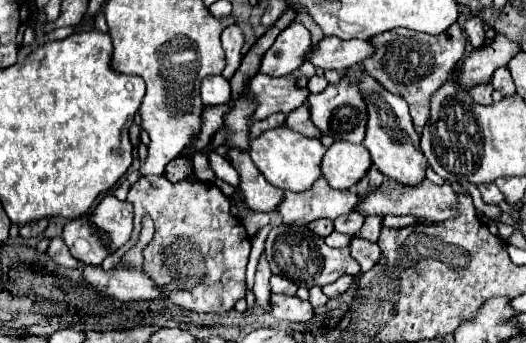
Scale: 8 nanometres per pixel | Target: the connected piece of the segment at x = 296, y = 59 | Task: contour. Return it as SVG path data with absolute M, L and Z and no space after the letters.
M292 22L286 30L278 34L276 42L264 54L260 70L262 74L276 78L288 76L302 66L304 56L310 52L310 48L310 32L300 22Z

